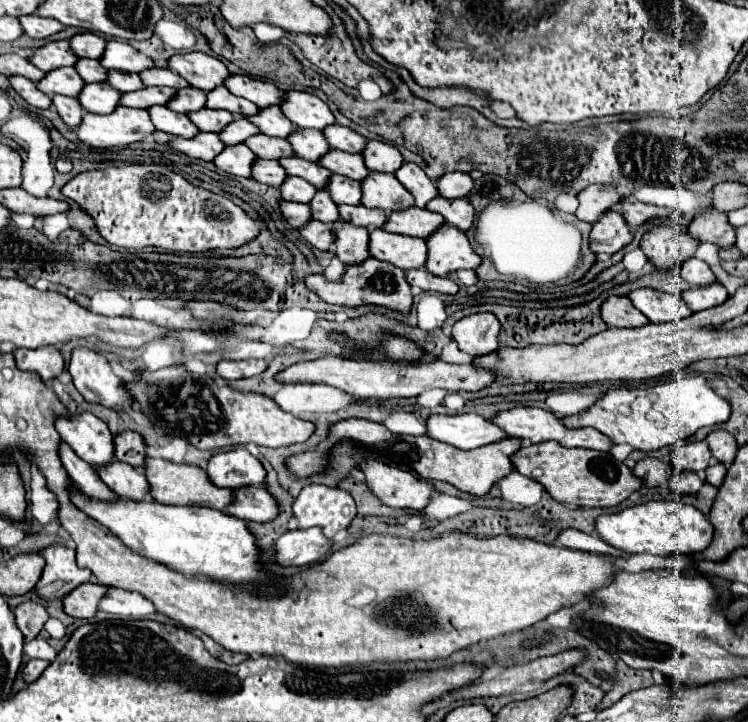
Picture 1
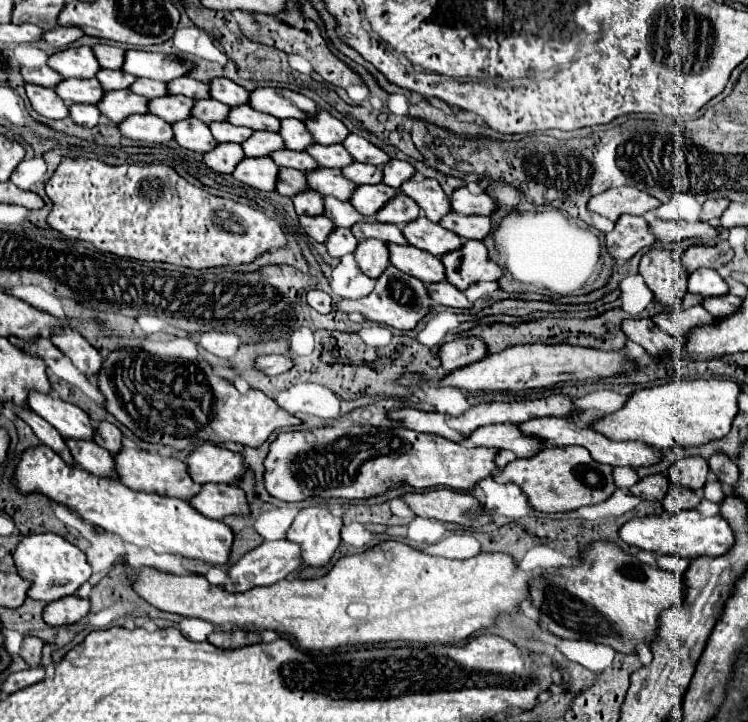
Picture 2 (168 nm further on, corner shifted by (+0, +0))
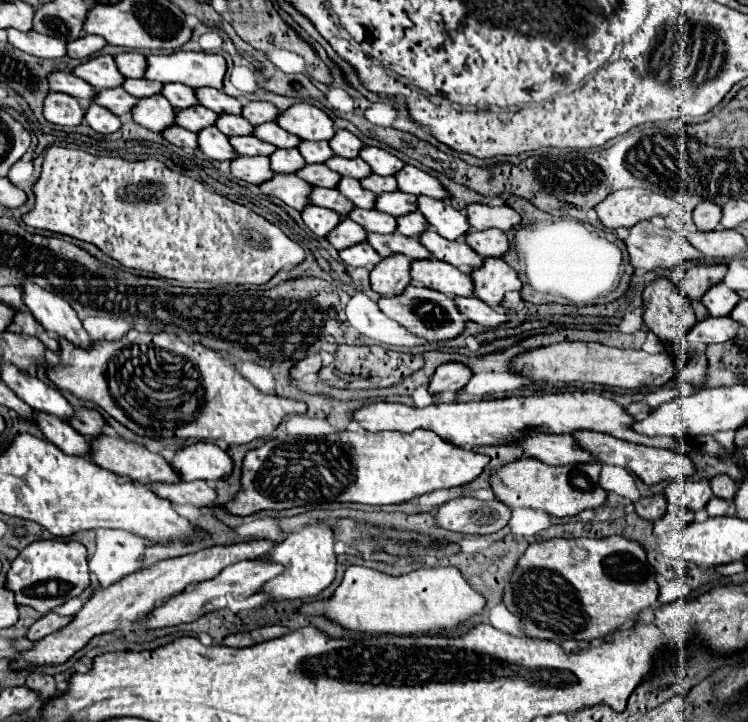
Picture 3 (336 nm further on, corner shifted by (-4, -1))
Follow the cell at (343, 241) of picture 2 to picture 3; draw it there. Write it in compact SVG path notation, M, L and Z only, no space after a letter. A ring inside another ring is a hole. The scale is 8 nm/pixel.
M360 242L356 246L348 246L348 248L340 250L340 258L348 266L364 266L364 268L372 268L380 260L376 250L372 250L372 246L368 246L368 242Z

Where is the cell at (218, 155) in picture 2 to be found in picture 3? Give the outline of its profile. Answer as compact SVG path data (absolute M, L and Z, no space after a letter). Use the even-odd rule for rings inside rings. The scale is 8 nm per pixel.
M236 156L230 160L230 174L252 184L260 184L272 176L266 156Z

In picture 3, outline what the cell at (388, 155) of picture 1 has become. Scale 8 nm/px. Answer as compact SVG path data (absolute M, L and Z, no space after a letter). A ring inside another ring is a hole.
M404 166L402 170L398 170L396 174L396 182L398 182L398 190L408 192L408 194L424 194L430 198L440 198L440 200L448 200L450 194L444 190L444 186L438 182L438 178L426 174L424 170L416 168L416 166Z

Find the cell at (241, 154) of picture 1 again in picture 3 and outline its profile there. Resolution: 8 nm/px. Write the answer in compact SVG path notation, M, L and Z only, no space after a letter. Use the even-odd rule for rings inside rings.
M274 174L270 180L260 184L260 190L266 196L280 198L300 212L308 204L308 182L296 174Z

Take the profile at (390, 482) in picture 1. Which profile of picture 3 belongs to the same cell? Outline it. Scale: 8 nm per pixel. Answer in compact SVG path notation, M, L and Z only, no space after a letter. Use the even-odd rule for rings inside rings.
M454 498L436 508L434 522L444 530L462 534L492 534L510 520L510 508L500 500L484 502L478 498Z

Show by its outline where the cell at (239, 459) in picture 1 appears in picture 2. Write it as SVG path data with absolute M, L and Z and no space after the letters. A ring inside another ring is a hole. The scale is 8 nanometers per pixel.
M204 443L196 447L188 459L188 473L196 483L236 483L244 473L242 455L220 445Z

